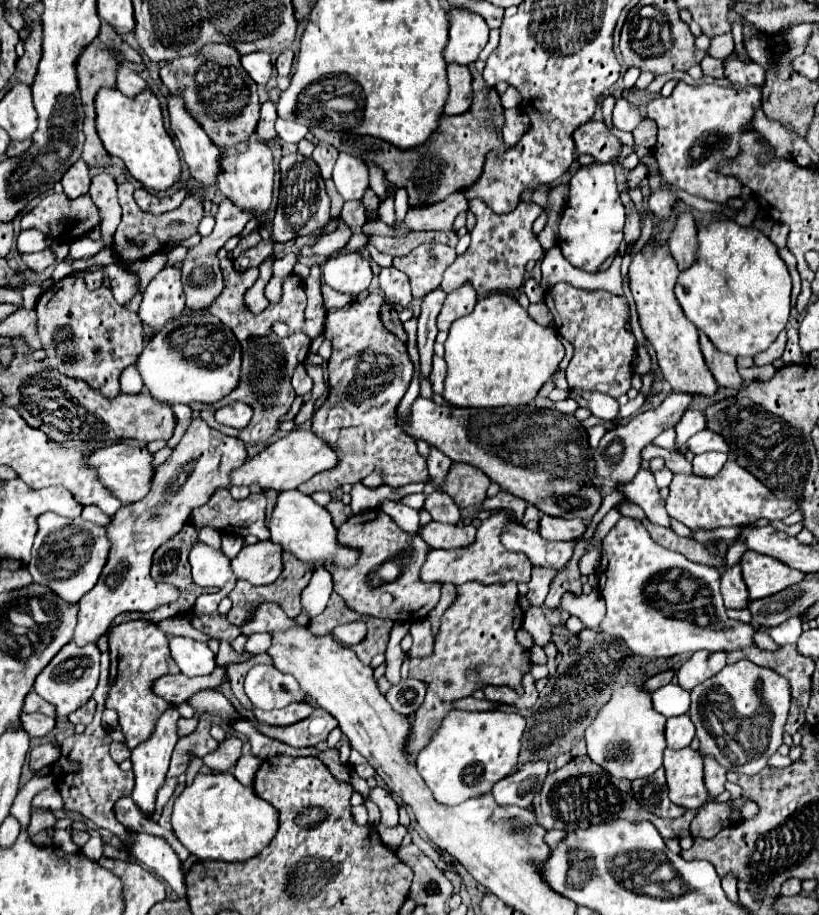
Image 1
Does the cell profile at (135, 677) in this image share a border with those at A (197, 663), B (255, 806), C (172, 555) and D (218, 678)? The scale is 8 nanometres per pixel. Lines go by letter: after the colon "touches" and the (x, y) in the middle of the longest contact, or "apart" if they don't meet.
A: touches (171, 657)
B: apart
C: touches (144, 619)
D: touches (157, 693)

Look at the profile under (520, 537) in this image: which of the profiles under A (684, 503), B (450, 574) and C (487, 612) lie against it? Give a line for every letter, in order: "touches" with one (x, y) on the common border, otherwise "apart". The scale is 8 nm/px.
A: apart
B: touches (514, 550)
C: apart

